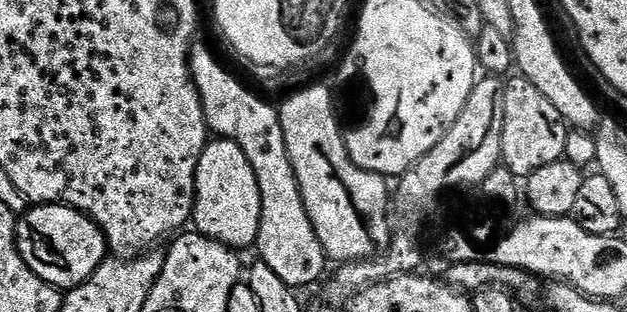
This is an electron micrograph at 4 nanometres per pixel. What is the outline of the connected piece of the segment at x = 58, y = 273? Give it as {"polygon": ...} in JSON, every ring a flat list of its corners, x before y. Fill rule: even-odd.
{"polygon":[[37,204,16,223,16,246,22,259,46,283,67,291,88,281,109,256,108,241,99,225,69,205]]}

